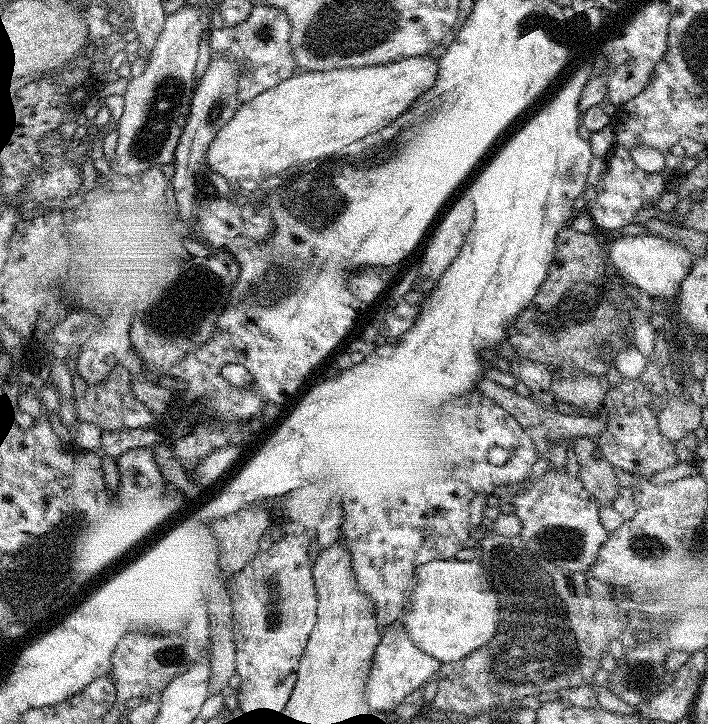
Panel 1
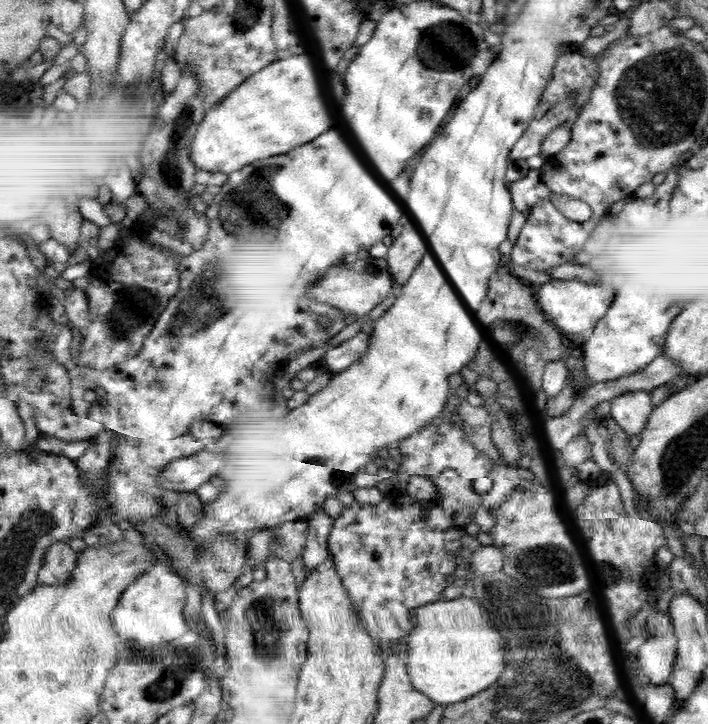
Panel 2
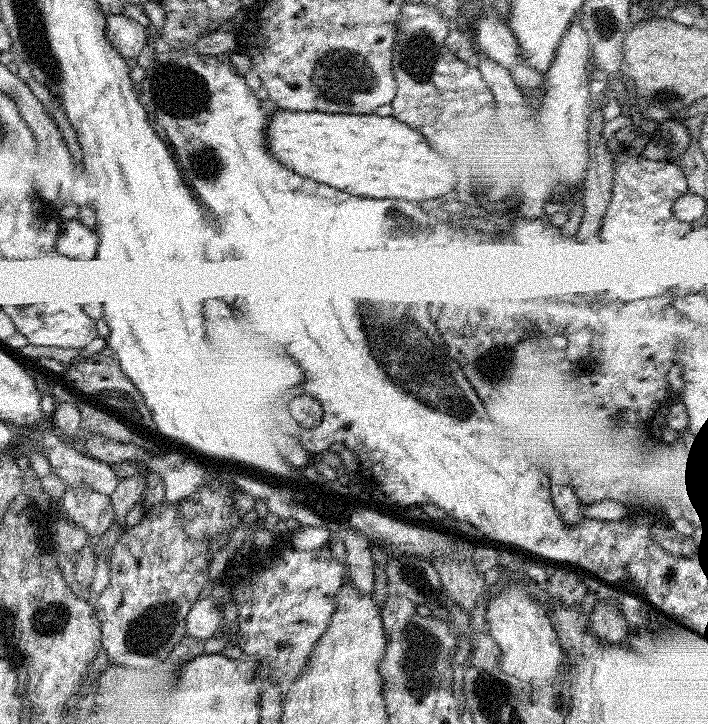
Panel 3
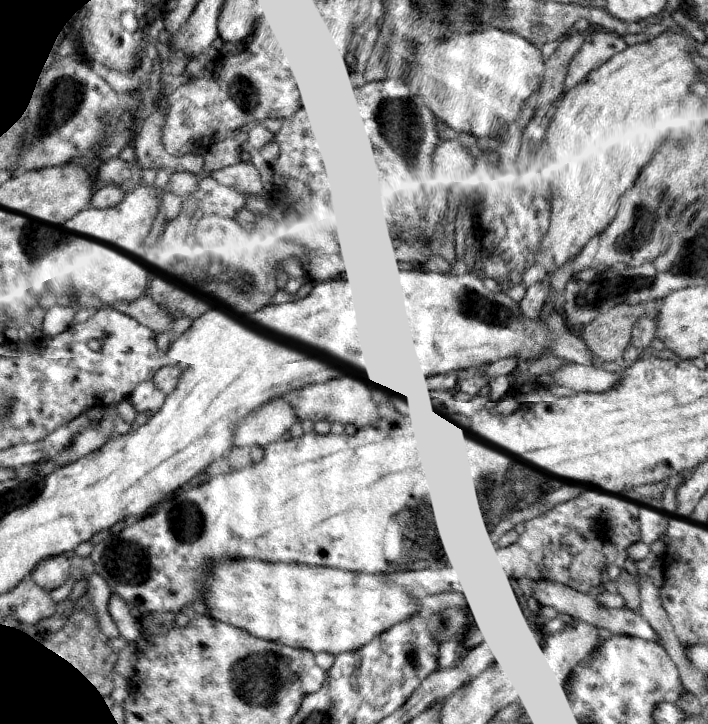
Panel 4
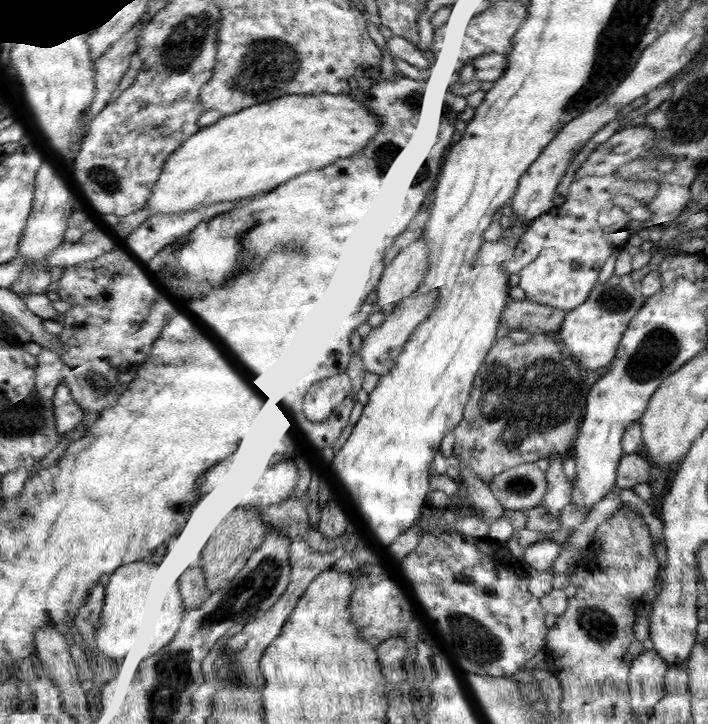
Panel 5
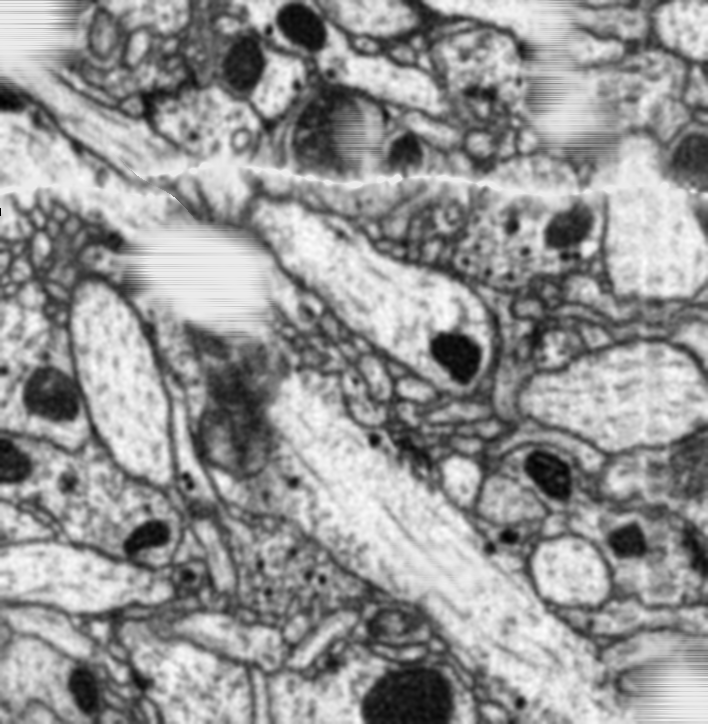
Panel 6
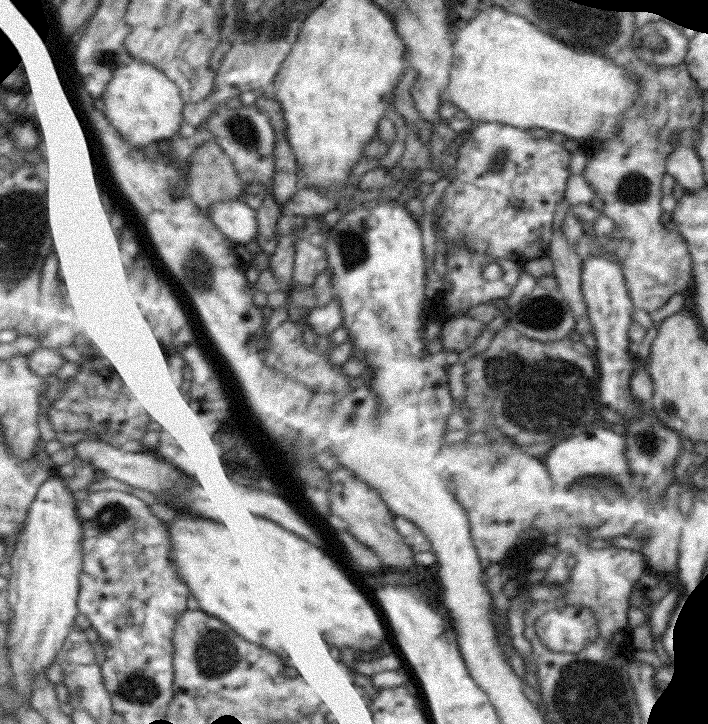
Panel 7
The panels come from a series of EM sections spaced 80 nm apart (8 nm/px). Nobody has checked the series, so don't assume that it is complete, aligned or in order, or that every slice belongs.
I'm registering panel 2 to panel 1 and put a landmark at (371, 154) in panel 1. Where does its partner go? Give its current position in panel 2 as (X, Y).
(307, 159)

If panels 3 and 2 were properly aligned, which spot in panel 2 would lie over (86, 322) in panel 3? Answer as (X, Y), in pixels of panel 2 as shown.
(521, 234)

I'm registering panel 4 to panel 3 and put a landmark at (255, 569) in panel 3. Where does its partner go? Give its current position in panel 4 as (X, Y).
(478, 223)

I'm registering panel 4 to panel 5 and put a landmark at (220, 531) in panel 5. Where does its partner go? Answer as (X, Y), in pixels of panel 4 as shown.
(608, 355)

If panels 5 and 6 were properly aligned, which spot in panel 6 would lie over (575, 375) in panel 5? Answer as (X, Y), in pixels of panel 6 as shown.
(313, 102)

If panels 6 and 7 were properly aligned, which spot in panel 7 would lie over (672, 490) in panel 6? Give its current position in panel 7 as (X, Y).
(249, 9)

